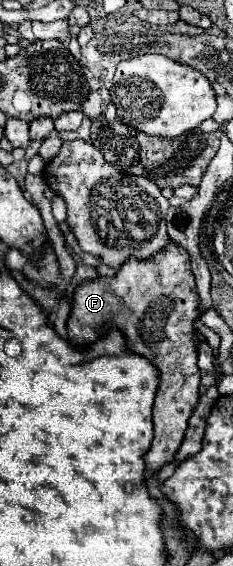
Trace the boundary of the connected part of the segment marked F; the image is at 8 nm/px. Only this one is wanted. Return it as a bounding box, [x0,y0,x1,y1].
[68,241,200,473]

